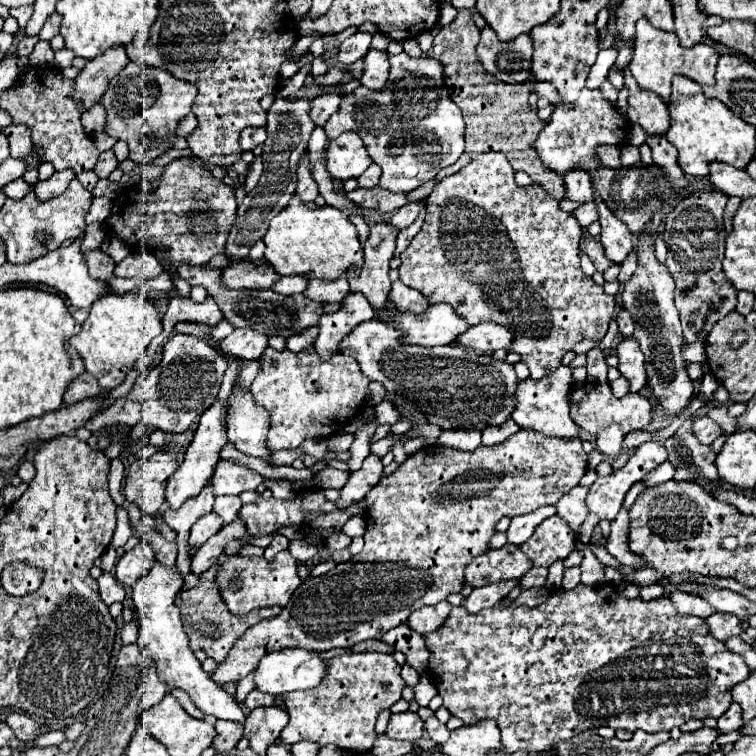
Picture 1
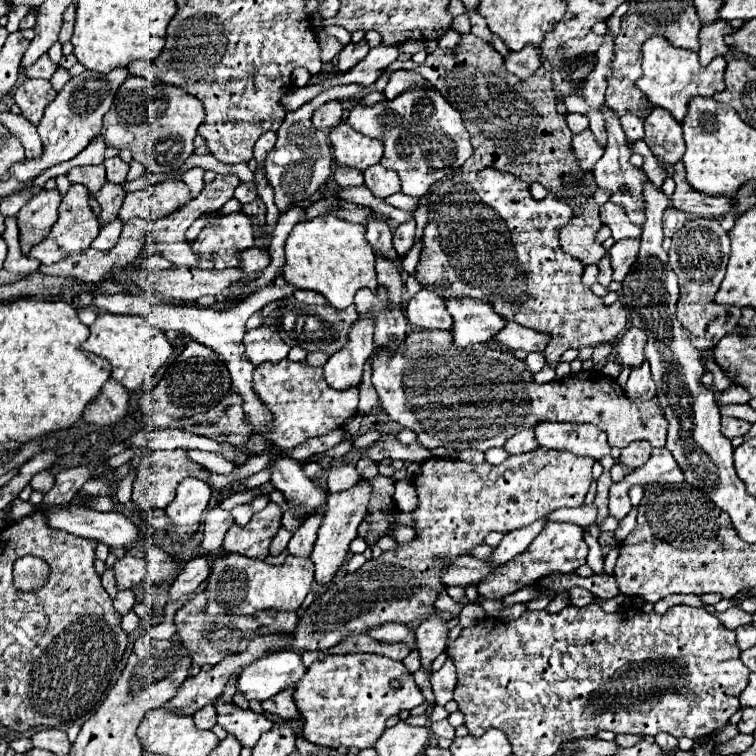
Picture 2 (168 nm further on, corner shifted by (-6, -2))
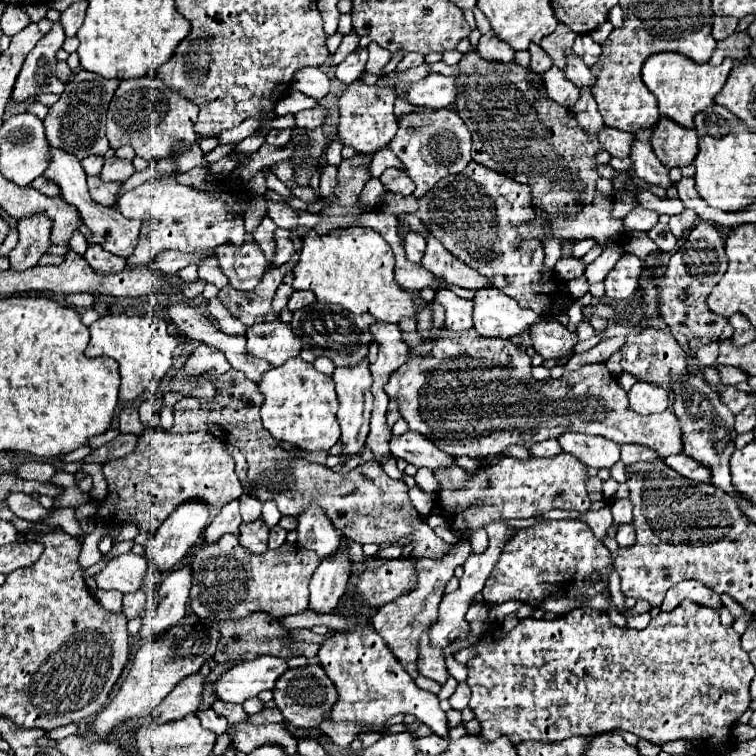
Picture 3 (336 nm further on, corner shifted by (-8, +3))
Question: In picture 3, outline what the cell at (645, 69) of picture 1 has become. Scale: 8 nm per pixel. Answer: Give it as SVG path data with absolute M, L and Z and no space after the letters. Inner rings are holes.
M664 51L664 53L654 53L644 61L642 81L658 99L660 115L684 127L694 127L694 115L714 103L714 97L722 91L732 65L734 65L732 59L724 59L722 65L714 67L710 63L696 63L692 59L686 59L686 55L682 53Z

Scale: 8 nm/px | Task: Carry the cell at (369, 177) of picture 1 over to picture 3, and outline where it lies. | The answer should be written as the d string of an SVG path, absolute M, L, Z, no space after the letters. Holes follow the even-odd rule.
M388 167L382 175L380 175L380 181L382 185L386 187L386 191L392 191L392 193L400 193L400 195L410 195L414 191L414 183L412 179L396 169L396 167Z

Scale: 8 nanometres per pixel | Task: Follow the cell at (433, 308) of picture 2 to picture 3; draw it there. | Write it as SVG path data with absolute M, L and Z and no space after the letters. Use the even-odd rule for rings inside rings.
M438 289L432 303L440 303L444 307L444 325L454 331L472 327L472 301L460 299L448 289Z

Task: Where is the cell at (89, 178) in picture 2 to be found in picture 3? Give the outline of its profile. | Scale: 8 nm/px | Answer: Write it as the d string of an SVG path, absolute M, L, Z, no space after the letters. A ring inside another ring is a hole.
M90 175L88 177L88 189L90 189L90 195L96 203L114 205L116 203L114 195L120 189L120 183L104 183L98 175Z

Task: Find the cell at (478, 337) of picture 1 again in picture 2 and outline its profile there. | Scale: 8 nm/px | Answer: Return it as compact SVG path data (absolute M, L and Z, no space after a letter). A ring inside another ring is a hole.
M510 322L510 324L506 324L506 328L502 328L502 332L496 334L494 342L498 342L502 348L508 348L508 350L542 352L548 346L550 336L546 336L544 332L524 328L516 322Z

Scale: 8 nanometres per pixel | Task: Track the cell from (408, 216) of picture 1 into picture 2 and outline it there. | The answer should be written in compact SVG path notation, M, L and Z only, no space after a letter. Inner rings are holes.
M406 222L400 224L394 232L394 248L400 256L406 256L414 244L414 232L416 232L416 222Z

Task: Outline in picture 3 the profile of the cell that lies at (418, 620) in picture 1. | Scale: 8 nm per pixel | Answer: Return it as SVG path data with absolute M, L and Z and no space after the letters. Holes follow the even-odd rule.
M424 633L418 643L418 671L420 671L420 675L430 677L430 679L438 681L440 685L444 685L448 679L448 671L444 665L444 653L440 647L430 643L428 633Z

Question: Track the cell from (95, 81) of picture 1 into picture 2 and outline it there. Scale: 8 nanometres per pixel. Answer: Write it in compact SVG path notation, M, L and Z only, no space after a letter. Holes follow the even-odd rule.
M116 68L110 74L98 74L92 70L84 70L80 76L68 80L68 84L58 92L58 96L46 106L44 116L38 124L38 134L44 144L44 154L38 160L24 160L12 166L12 176L16 180L30 180L42 174L44 170L78 156L102 130L102 118L110 110L112 100L120 88L120 84L128 78L126 68Z

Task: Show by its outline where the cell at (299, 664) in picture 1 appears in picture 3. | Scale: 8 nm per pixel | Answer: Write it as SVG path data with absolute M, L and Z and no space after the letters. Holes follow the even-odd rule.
M260 655L252 661L230 667L216 683L216 697L228 703L244 703L260 691L272 689L274 681L288 671L288 659L274 655Z

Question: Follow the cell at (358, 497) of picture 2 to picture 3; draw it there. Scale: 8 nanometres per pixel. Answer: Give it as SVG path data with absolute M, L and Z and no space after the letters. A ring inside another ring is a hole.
M340 537L340 549L324 557L310 581L310 609L316 613L330 613L338 599L346 591L346 583L352 569L352 559L348 555L348 539Z

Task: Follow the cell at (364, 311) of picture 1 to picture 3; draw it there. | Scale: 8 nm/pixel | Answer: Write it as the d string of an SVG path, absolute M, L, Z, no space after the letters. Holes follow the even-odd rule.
M362 359L358 365L354 367L336 367L332 373L332 379L336 383L336 395L340 401L340 409L338 409L338 421L342 427L342 437L340 441L344 443L342 453L344 455L354 455L360 453L366 437L368 437L368 423L370 423L370 413L372 413L372 393L370 393L370 385L372 385L372 375L368 371L368 359Z

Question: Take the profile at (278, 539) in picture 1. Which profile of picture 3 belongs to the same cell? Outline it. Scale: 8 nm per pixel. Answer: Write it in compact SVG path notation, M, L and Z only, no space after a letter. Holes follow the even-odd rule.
M272 527L272 529L270 529L268 547L270 547L270 549L278 549L278 547L286 541L286 535L288 535L286 529L282 529L282 527Z

